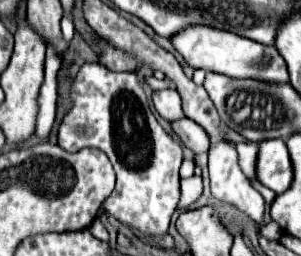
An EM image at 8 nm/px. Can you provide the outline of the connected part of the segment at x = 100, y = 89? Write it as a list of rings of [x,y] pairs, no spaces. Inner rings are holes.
[[[84,63],[78,71],[78,75],[72,79],[72,105],[64,113],[64,119],[58,129],[58,145],[62,149],[84,149],[84,147],[96,147],[108,155],[108,159],[114,165],[116,171],[116,189],[104,203],[104,209],[108,215],[116,217],[124,225],[128,225],[132,231],[142,233],[144,237],[164,237],[168,233],[170,217],[176,211],[178,199],[180,199],[180,177],[178,169],[182,165],[182,145],[168,135],[156,117],[150,111],[148,97],[142,89],[142,81],[152,75],[150,69],[136,69],[136,71],[110,71],[100,63]]]

